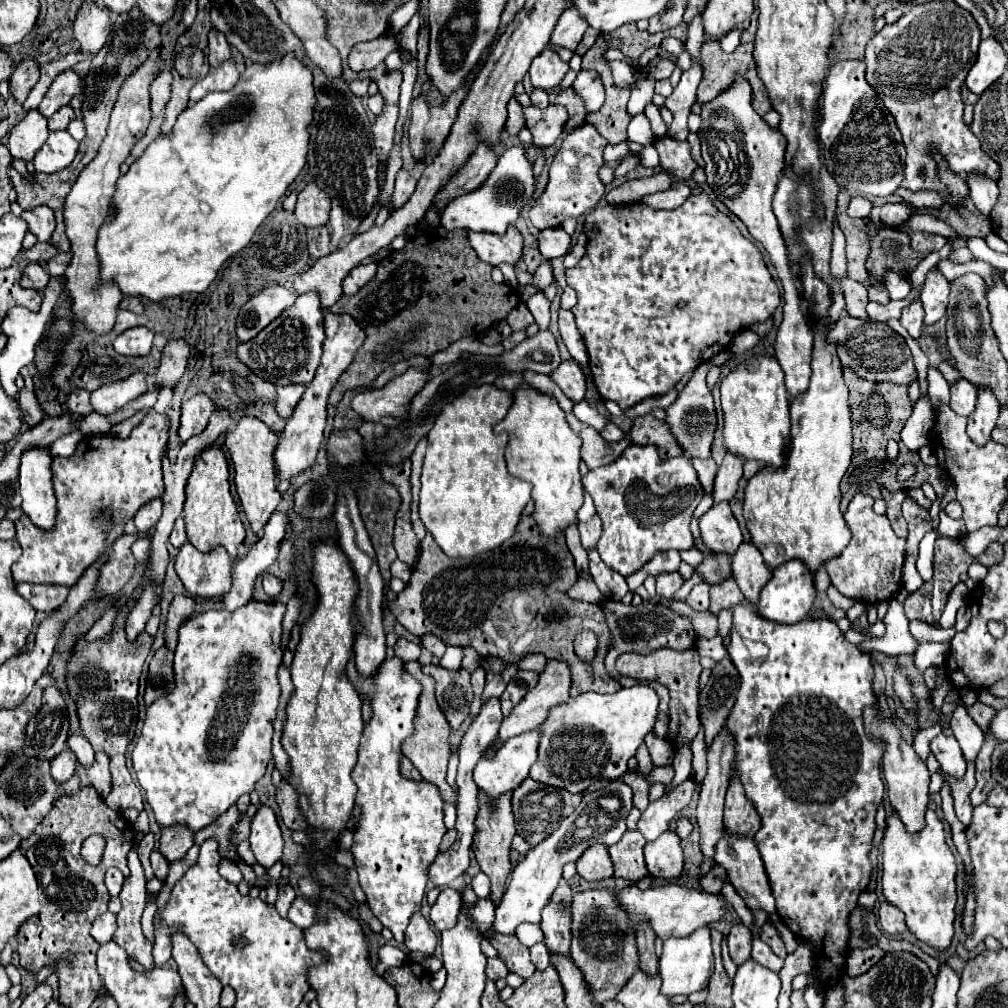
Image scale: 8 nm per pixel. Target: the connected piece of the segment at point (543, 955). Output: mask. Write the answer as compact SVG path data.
M542 942L530 946L530 960L536 968L546 968L550 964L550 954L546 952L546 946Z

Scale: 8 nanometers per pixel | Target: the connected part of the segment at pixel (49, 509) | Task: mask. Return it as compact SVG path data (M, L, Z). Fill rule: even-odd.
M34 448L32 452L24 452L20 464L20 494L22 494L22 510L24 514L40 528L52 530L56 522L56 498L52 492L52 472L50 472L50 452L46 448Z

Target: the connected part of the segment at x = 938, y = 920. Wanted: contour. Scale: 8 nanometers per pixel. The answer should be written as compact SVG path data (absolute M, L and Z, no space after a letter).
M926 812L926 828L910 834L902 828L898 816L888 818L888 826L882 840L882 892L886 902L900 908L906 914L908 930L934 950L946 950L954 936L956 918L956 860L946 844L944 826L934 814Z

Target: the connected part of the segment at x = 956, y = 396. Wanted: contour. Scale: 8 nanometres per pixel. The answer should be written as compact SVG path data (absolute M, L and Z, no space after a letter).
M958 380L956 384L950 386L952 392L952 400L950 400L950 408L960 414L960 416L970 416L974 412L976 406L976 386L968 380Z

